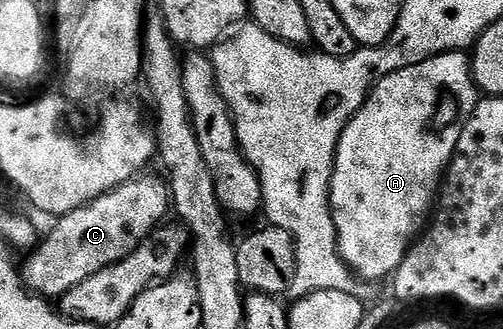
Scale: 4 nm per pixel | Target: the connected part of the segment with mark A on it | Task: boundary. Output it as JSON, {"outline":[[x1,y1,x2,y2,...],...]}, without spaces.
{"outline":[[446,51,440,55,429,57,417,65,397,69,397,73,389,73,384,79,378,80,375,86,371,88,371,93,361,105,359,112,347,122,347,127,339,138,337,153,335,154,335,168,331,174,331,213,335,226,335,236,339,242,339,256,360,279,378,281,377,279,383,279,386,275,387,278,394,276,396,269,401,265,401,261,411,250,413,240,428,226,429,216,436,206,437,196,445,179,445,172,451,166,451,158,455,156,457,141,461,137,461,129,467,123,467,118,473,113,473,109,478,105,480,98,481,92,475,86,470,58,461,51]]}

